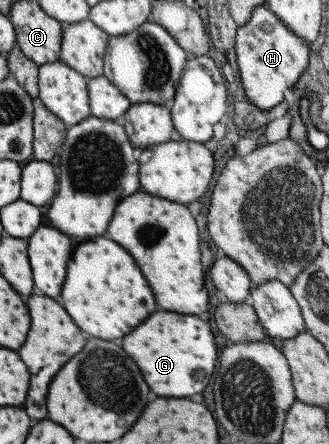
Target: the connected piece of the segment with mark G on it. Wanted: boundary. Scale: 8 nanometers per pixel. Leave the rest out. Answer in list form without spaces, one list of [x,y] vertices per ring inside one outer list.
[[[154,312],[122,338],[122,348],[136,362],[144,382],[156,396],[184,398],[202,392],[214,372],[216,346],[212,334],[214,332],[208,330],[208,324],[196,316]]]

